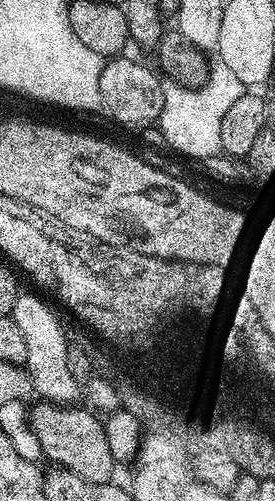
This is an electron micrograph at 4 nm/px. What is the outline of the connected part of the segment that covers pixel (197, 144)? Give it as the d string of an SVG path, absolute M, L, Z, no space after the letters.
M226 64L210 67L209 77L202 85L191 87L176 82L164 85L162 112L157 126L166 138L168 147L191 158L206 160L221 152L220 127L232 103L241 98L247 86L236 77Z

